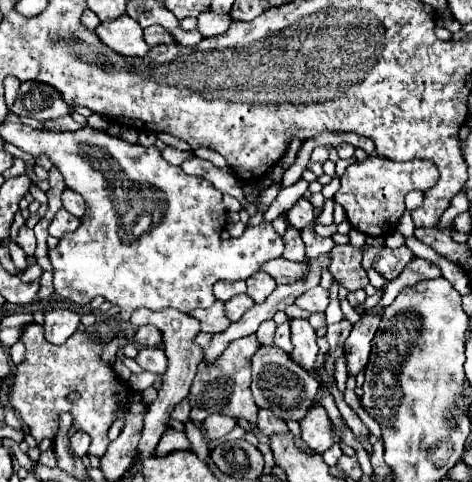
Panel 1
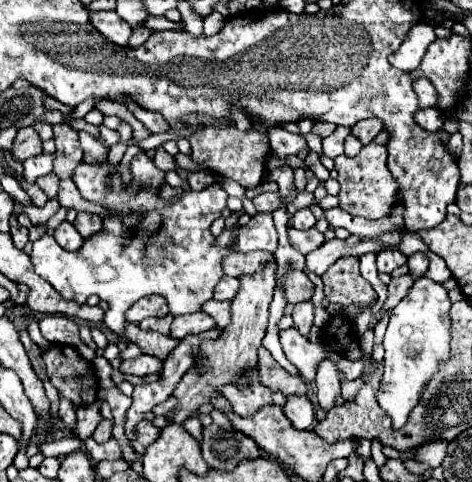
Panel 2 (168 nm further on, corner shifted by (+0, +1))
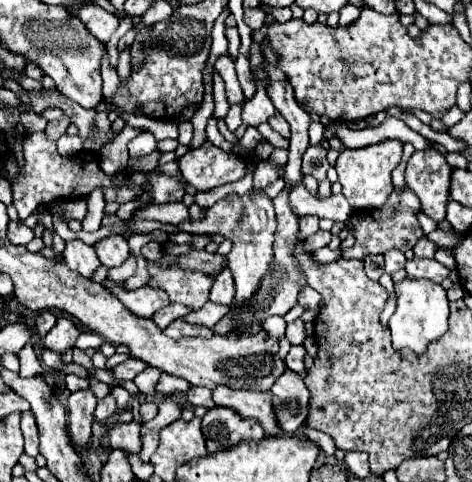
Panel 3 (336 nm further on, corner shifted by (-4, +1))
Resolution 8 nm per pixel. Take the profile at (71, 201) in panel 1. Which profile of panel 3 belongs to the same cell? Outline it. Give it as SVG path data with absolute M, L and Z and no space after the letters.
M122 235L104 237L94 245L94 249L96 249L100 263L106 267L116 267L128 257L128 243L122 241Z

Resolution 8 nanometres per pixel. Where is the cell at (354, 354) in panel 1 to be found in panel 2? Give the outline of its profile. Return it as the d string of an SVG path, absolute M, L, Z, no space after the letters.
M410 273L392 279L392 283L388 285L388 301L384 303L382 317L384 317L390 309L394 309L394 307L396 307L396 305L406 297L406 293L408 293L410 287L412 287L412 283L414 283L414 277L412 277Z

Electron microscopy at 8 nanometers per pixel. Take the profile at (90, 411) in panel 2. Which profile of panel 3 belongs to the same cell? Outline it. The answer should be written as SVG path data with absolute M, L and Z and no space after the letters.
M106 395L104 399L98 401L98 407L96 407L96 411L94 411L94 417L96 417L96 421L104 423L104 421L108 421L114 413L116 413L116 401L114 401L114 397Z

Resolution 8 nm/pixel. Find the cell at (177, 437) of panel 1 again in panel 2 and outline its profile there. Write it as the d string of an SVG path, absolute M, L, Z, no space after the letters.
M140 421L140 423L136 425L136 429L134 429L134 441L132 441L134 451L143 455L146 447L148 447L150 443L154 443L158 435L160 435L160 429L158 429L158 427L154 427L150 421Z

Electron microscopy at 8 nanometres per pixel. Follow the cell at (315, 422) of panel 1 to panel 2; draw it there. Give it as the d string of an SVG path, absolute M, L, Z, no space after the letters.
M288 395L282 411L290 419L290 423L300 431L310 429L314 423L314 405L306 395Z

